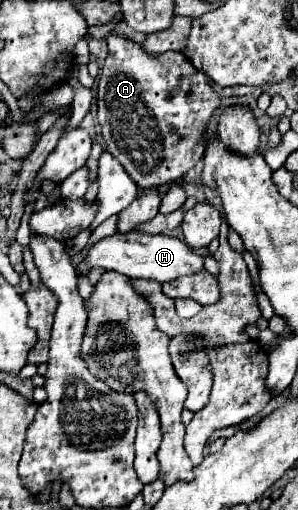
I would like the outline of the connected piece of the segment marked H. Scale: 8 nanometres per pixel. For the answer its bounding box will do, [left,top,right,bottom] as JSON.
[85,233,203,283]

